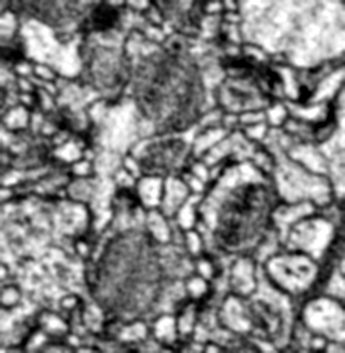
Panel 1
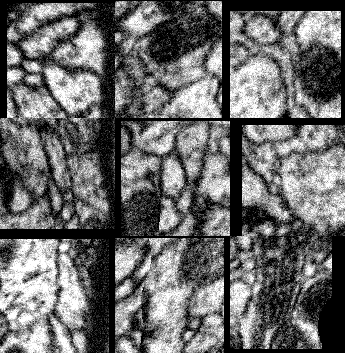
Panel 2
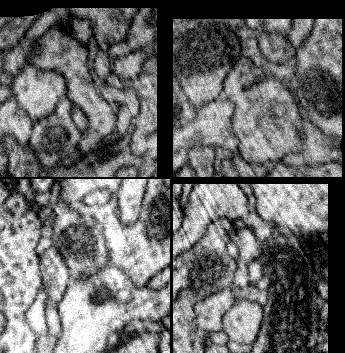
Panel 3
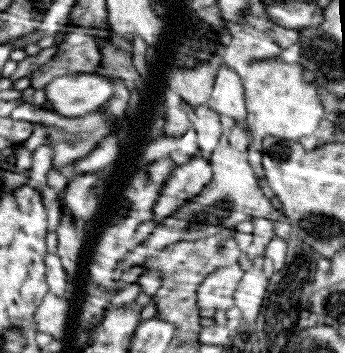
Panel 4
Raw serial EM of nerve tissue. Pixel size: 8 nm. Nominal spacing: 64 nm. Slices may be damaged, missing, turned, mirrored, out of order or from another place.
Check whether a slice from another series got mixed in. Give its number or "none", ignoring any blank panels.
1

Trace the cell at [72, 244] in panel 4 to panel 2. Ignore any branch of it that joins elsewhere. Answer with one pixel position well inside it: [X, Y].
[74, 298]

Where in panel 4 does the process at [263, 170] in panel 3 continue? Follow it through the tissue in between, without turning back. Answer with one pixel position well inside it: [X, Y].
[254, 155]

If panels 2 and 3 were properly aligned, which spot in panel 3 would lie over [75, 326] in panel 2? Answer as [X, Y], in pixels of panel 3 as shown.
[54, 315]

